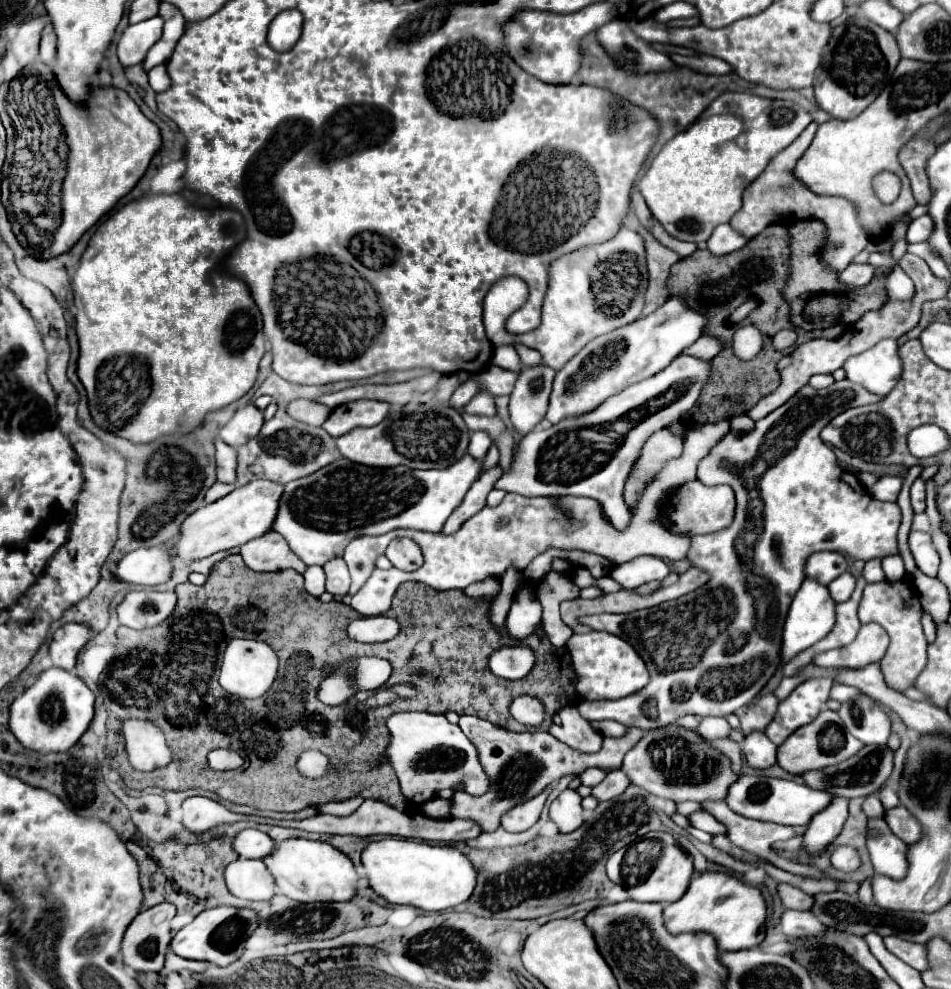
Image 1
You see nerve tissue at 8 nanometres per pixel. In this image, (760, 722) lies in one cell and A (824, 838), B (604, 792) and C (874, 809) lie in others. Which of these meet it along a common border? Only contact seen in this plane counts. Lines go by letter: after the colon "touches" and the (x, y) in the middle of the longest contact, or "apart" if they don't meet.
A: apart
B: apart
C: apart

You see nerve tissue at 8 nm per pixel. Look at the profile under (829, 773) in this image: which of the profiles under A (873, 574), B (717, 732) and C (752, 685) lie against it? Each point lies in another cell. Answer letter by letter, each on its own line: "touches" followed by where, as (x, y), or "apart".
A: apart
B: apart
C: apart

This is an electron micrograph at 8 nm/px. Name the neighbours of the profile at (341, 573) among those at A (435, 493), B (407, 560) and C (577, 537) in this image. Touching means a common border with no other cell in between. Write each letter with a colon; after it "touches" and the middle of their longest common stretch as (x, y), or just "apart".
A: touches (332, 559)
B: apart
C: touches (346, 564)

